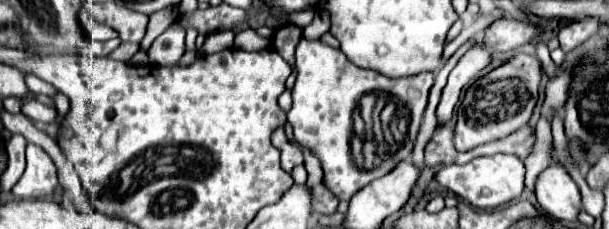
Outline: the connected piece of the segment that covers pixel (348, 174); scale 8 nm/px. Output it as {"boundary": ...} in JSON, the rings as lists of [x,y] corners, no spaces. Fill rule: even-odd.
{"boundary":[[[304,37],[296,47],[296,69],[298,69],[298,75],[296,75],[296,83],[292,89],[294,103],[292,103],[292,109],[288,111],[288,121],[294,127],[296,141],[310,147],[318,155],[322,169],[324,169],[322,183],[334,195],[338,195],[340,201],[350,201],[352,195],[358,193],[364,185],[368,185],[372,179],[378,179],[378,177],[390,173],[398,161],[402,161],[410,155],[416,135],[418,135],[418,129],[420,129],[420,123],[422,123],[422,117],[424,117],[426,103],[428,103],[428,91],[434,83],[434,75],[430,71],[420,73],[416,77],[390,79],[382,73],[352,65],[352,61],[348,61],[348,57],[344,57],[342,51],[338,51],[330,45],[324,45],[320,41],[306,41]],[[372,89],[382,89],[386,93],[396,95],[400,111],[396,113],[396,119],[392,123],[394,139],[392,137],[386,139],[386,135],[382,135],[384,137],[382,139],[382,161],[384,163],[380,167],[364,171],[354,165],[348,139],[352,139],[352,135],[354,135],[352,113],[358,107],[360,97],[364,93],[372,93]],[[410,133],[412,133],[412,141],[406,141],[406,137],[410,137]]]}

